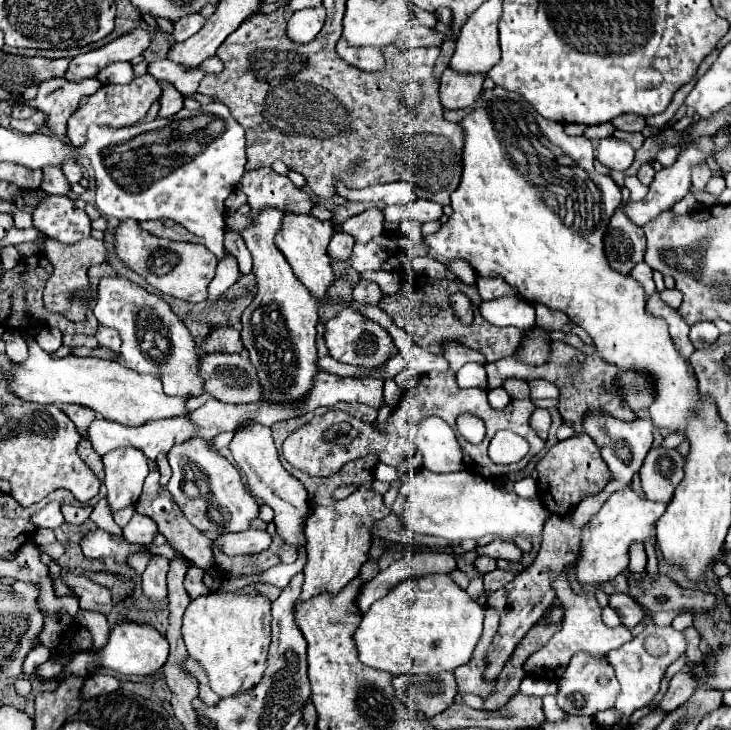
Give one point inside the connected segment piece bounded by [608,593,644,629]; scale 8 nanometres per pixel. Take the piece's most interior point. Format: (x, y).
(630, 612)

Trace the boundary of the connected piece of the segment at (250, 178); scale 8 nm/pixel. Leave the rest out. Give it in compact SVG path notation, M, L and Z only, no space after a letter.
M264 167L264 169L256 169L256 171L248 171L244 173L244 177L238 183L238 189L242 189L248 195L248 205L250 205L250 213L242 215L242 213L228 213L226 217L226 225L228 229L240 233L248 227L252 227L252 221L256 221L256 217L266 209L266 207L274 207L280 209L282 213L296 213L296 215L304 215L310 213L312 209L312 199L308 197L306 191L298 189L292 185L292 181L286 175L278 175L274 169Z

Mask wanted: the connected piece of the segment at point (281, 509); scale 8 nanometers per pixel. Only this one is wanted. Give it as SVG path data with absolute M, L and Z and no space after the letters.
M244 423L240 429L236 429L234 439L230 441L230 453L238 467L244 471L248 477L248 487L256 499L262 503L270 505L276 513L274 523L276 531L282 537L284 543L294 545L296 549L306 547L306 535L304 535L304 521L308 517L308 493L300 481L296 481L280 463L274 439L272 439L272 429L260 423Z

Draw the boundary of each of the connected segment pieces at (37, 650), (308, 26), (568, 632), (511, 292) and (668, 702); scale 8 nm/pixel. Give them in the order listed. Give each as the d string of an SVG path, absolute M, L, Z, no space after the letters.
M36 646L26 657L22 666L22 672L26 675L35 675L35 667L46 662L51 655L51 651L42 646Z
M322 7L312 9L312 11L296 11L288 19L288 37L294 43L306 45L318 37L318 33L324 27L326 11Z
M573 572L566 573L564 575L558 575L552 578L552 587L556 591L562 607L564 607L564 623L562 623L562 629L558 633L552 635L552 639L536 653L532 653L528 657L528 661L524 663L524 671L526 675L532 675L532 677L546 677L546 679L556 679L562 675L562 671L568 667L572 655L580 653L580 651L586 651L594 657L604 657L608 651L612 649L618 649L622 647L628 639L632 639L630 631L620 625L620 627L606 627L602 623L602 609L598 607L596 603L596 597L594 597L594 591L592 589L586 589L586 591L574 591L572 589L569 578L575 578Z
M494 275L494 277L480 277L478 279L478 293L482 299L496 299L496 297L520 297L516 287L510 287L502 277Z
M684 671L676 673L662 697L662 701L652 709L652 711L664 711L670 713L676 707L680 707L682 703L686 703L686 699L696 691L696 683L692 683L692 679L688 679L688 675L684 675Z

